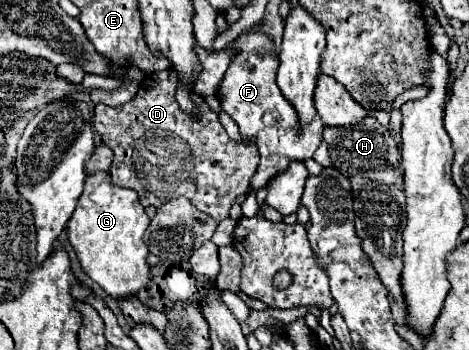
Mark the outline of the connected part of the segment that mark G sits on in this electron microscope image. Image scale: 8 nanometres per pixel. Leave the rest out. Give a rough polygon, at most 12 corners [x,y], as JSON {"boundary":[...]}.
{"boundary":[[86,177],[68,221],[82,269],[116,301],[152,281],[136,191]]}

